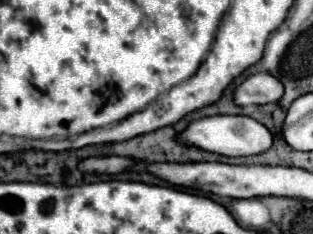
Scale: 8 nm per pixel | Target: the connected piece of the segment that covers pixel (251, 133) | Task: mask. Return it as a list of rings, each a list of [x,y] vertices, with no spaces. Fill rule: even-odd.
[[[212,116],[192,122],[180,136],[180,142],[190,142],[192,146],[208,152],[216,152],[222,156],[252,156],[262,154],[272,148],[270,130],[250,116]]]

